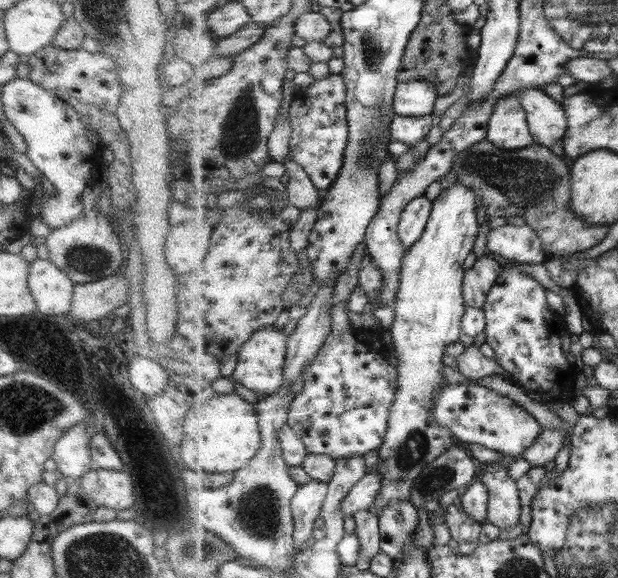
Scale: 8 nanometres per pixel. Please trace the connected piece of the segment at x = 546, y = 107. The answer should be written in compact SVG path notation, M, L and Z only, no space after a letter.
M527 88L519 94L528 111L536 143L551 149L557 141L564 141L570 126L564 105L547 95L544 88Z

